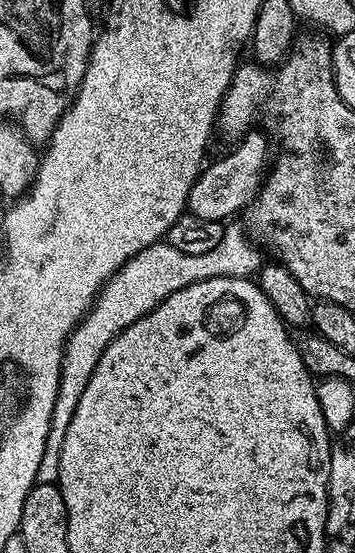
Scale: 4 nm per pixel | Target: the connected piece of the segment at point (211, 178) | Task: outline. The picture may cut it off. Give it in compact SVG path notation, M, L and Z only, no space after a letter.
M253 129L246 132L238 140L240 143L233 151L210 166L208 164L200 176L193 181L186 205L186 212L190 216L212 222L224 222L229 219L227 217L239 210L242 212L249 204L252 204L253 198L256 197L264 182L271 161L268 136L266 134L263 136L257 131Z

